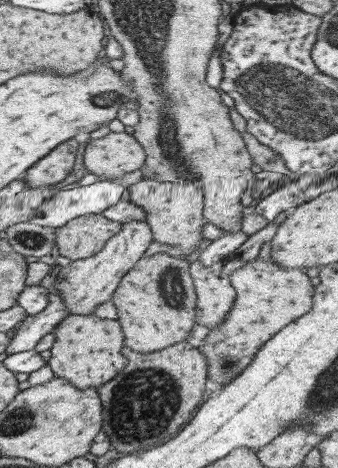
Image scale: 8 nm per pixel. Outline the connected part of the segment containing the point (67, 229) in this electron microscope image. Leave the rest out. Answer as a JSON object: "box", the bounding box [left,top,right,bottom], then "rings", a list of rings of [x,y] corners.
{"box":[54,214,120,261],"rings":[[[101,214],[77,216],[54,229],[57,251],[71,261],[93,256],[119,228],[120,223],[107,220]]]}

